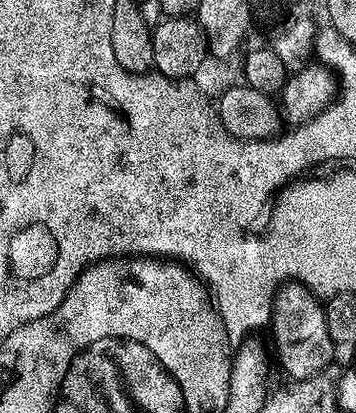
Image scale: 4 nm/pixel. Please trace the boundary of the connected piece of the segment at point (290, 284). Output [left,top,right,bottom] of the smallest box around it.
[269,281,337,380]

